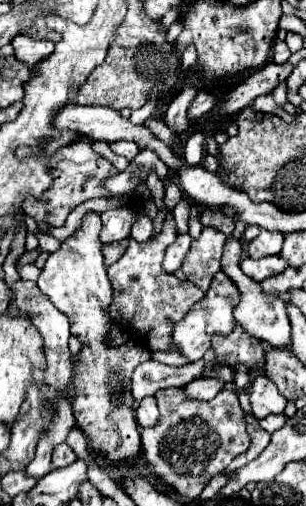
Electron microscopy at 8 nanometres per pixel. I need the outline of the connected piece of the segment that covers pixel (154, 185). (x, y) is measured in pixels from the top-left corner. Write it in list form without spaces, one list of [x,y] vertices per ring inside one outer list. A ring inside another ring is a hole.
[[[153,169],[147,174],[146,184],[152,192],[152,200],[158,209],[164,209],[165,215],[169,215],[171,211],[165,207],[163,202],[164,186]]]

